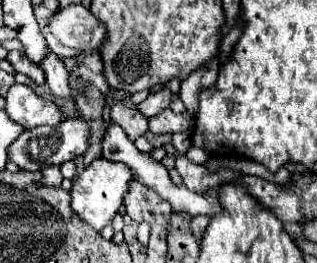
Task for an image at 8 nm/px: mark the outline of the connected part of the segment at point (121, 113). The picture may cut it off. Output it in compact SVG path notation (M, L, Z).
M117 102L111 106L111 120L121 124L121 128L127 132L129 140L133 140L133 142L139 136L143 136L147 130L147 118L135 106L127 106L123 102Z

